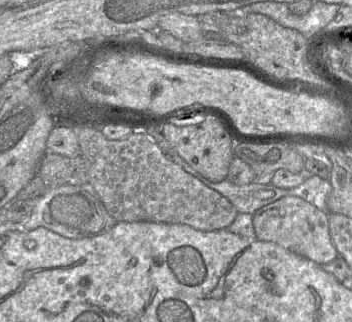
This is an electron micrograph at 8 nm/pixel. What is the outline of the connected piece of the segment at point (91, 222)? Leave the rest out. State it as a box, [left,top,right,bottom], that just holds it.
[20,184,117,239]

